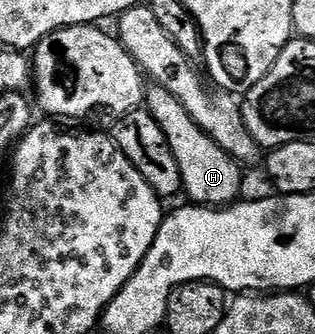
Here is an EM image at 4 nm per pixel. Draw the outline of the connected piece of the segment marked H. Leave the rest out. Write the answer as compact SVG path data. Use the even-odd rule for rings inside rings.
M153 85L147 91L147 110L159 121L163 133L167 133L167 145L179 161L181 186L184 194L190 195L197 205L224 207L236 200L241 191L241 167L238 160L232 159L207 132L194 121L178 99L161 86Z

